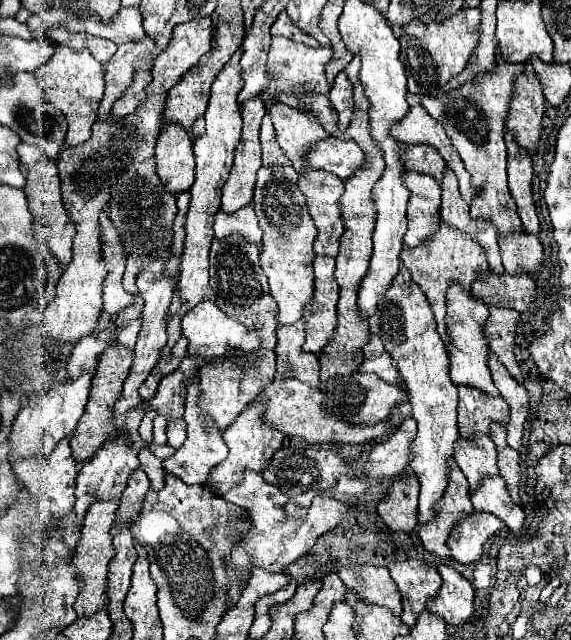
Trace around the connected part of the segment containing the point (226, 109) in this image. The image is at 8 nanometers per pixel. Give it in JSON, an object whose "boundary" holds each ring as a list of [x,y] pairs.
{"boundary":[[[242,47],[230,57],[230,61],[224,65],[224,69],[216,75],[212,89],[210,89],[210,101],[206,109],[206,133],[194,141],[194,157],[196,157],[196,181],[190,187],[190,207],[186,215],[186,241],[184,241],[184,253],[182,253],[182,265],[180,265],[180,297],[184,297],[184,305],[178,311],[178,315],[170,317],[168,321],[168,345],[162,349],[162,355],[170,353],[170,347],[182,337],[180,331],[180,319],[184,313],[198,303],[206,299],[216,299],[214,289],[210,287],[208,279],[208,253],[210,253],[210,241],[214,237],[212,223],[214,215],[220,209],[220,197],[222,197],[222,187],[230,175],[232,169],[232,157],[234,157],[234,145],[238,145],[240,129],[242,129],[242,117],[240,117],[240,107],[238,107],[238,93],[242,89],[242,77],[240,77],[240,55]]]}

